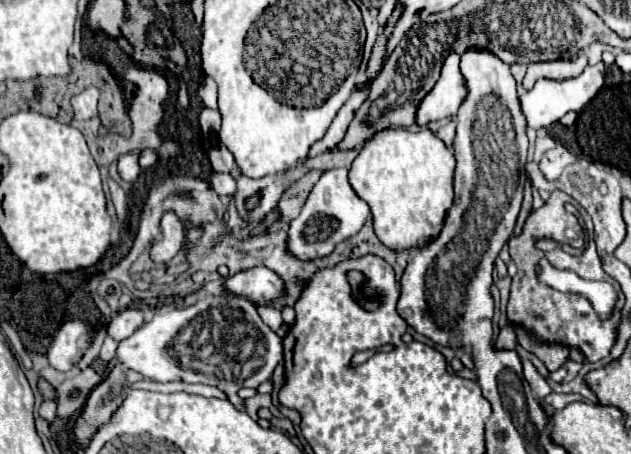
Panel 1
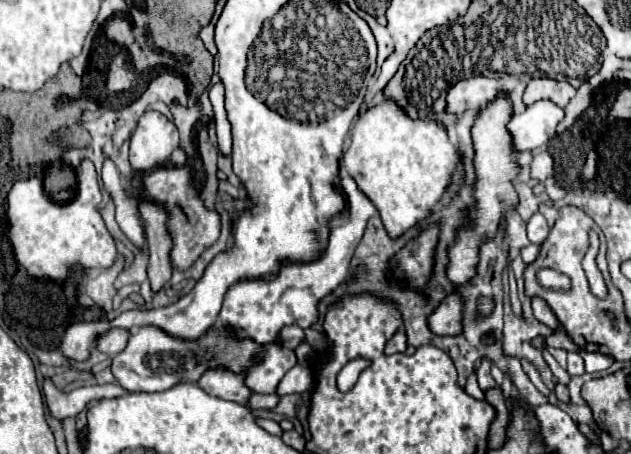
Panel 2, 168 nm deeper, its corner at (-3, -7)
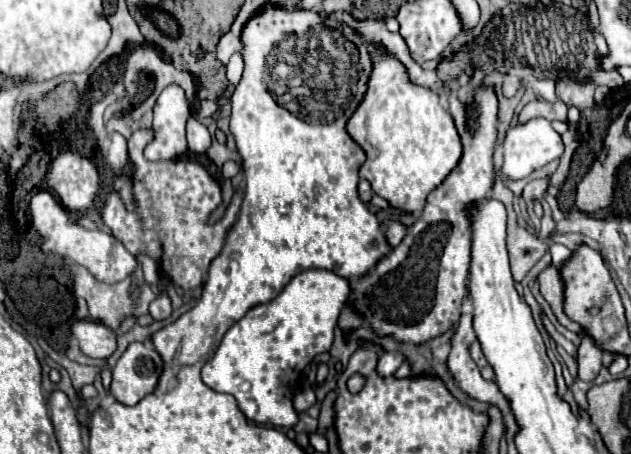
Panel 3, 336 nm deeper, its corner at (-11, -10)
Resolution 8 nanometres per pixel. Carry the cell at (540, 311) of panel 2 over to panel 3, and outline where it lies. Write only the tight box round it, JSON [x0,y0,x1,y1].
[538,266,584,332]

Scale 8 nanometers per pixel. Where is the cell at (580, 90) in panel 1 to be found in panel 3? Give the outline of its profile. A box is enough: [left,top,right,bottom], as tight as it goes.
[500,118,564,180]

